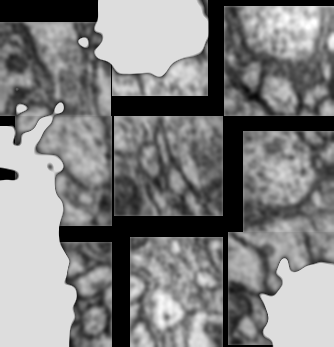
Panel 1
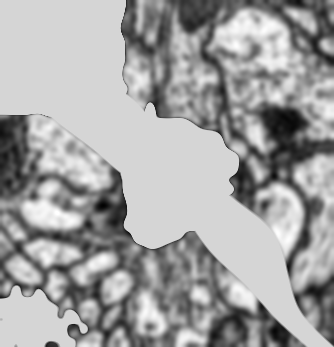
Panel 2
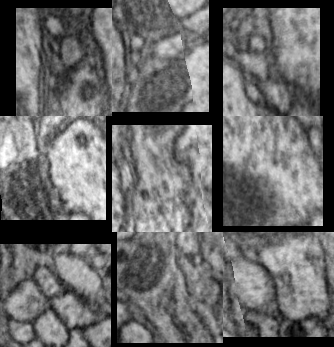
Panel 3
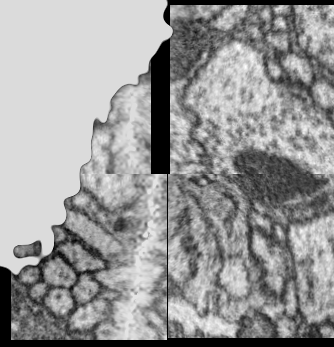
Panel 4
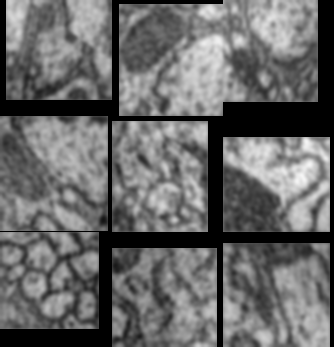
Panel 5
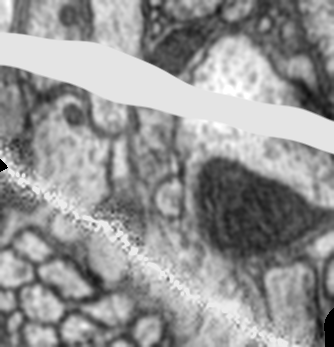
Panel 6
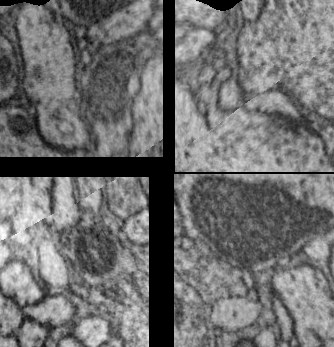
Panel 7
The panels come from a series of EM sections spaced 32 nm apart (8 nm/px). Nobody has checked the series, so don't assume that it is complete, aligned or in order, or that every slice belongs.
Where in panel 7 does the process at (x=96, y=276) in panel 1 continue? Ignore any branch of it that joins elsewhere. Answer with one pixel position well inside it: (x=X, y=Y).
(x=53, y=311)

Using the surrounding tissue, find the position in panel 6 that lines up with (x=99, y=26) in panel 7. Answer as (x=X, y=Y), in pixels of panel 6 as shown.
(x=175, y=2)

